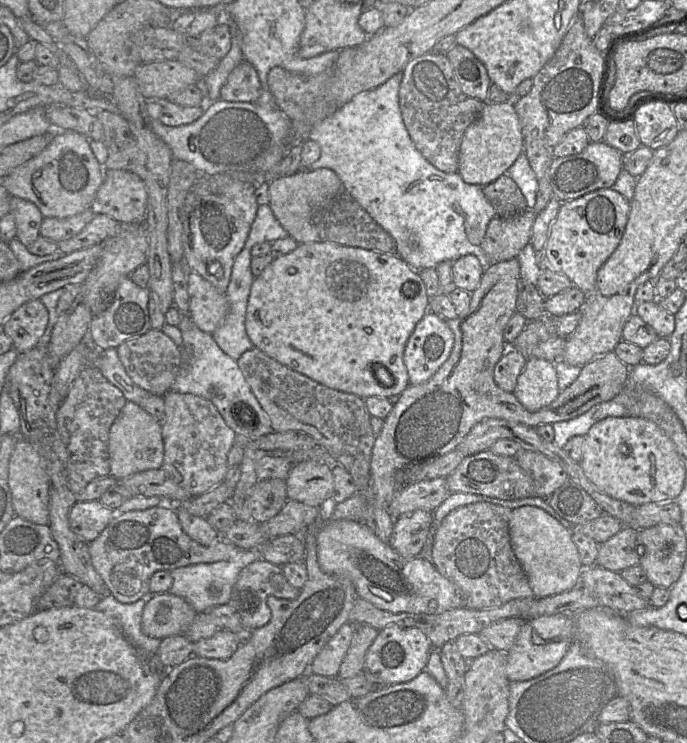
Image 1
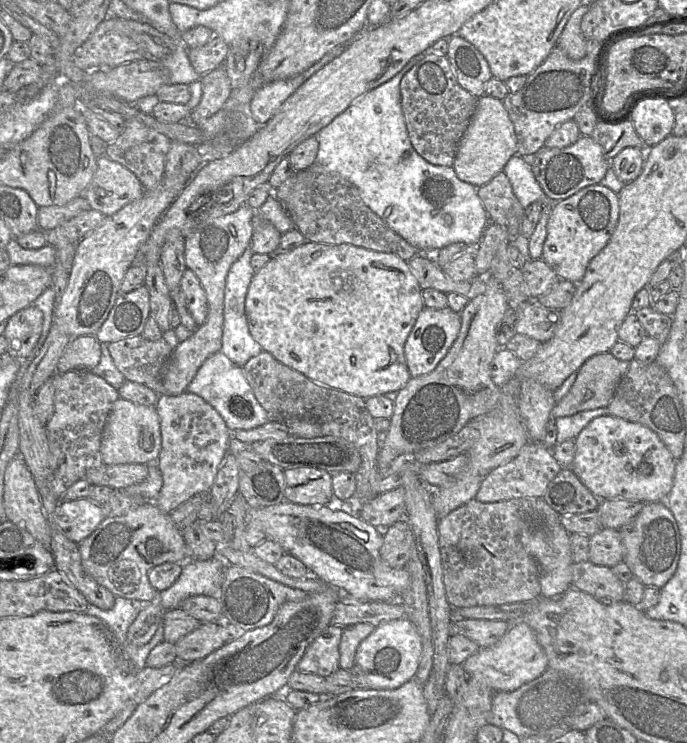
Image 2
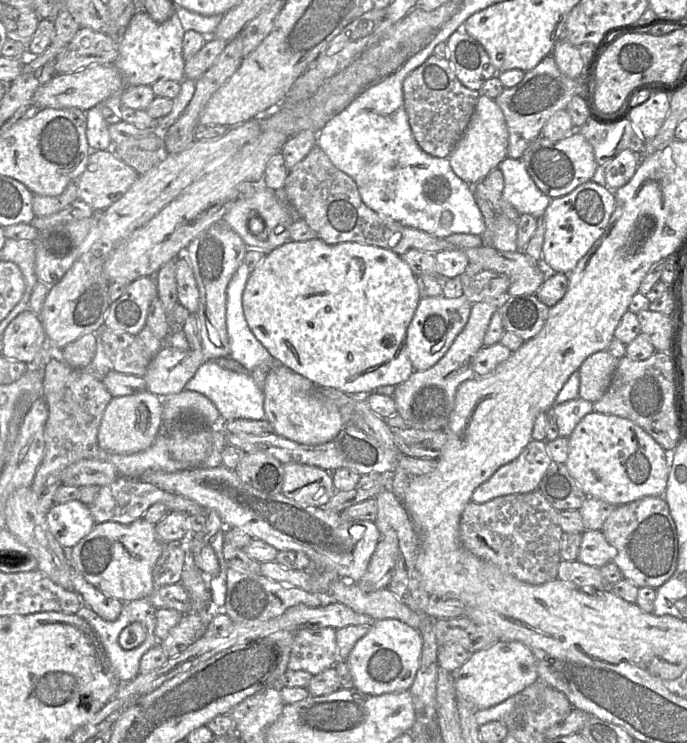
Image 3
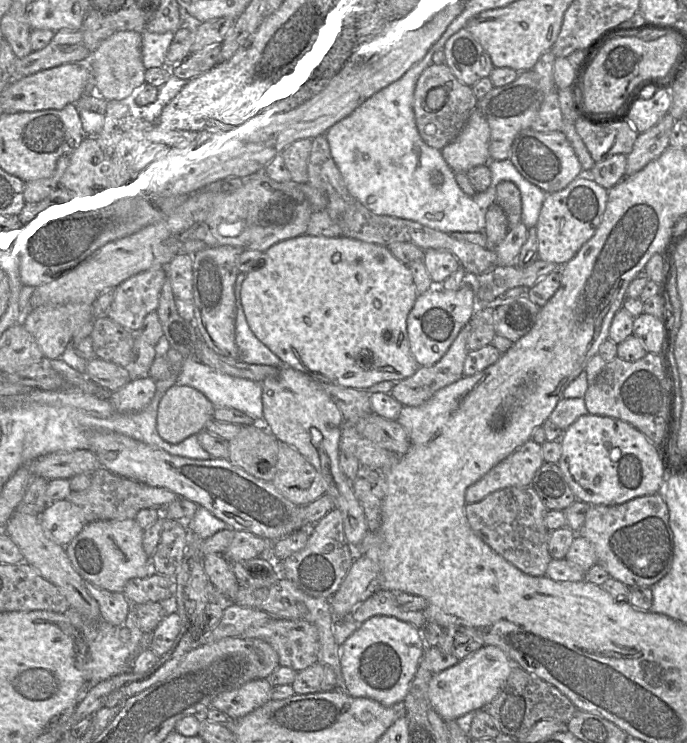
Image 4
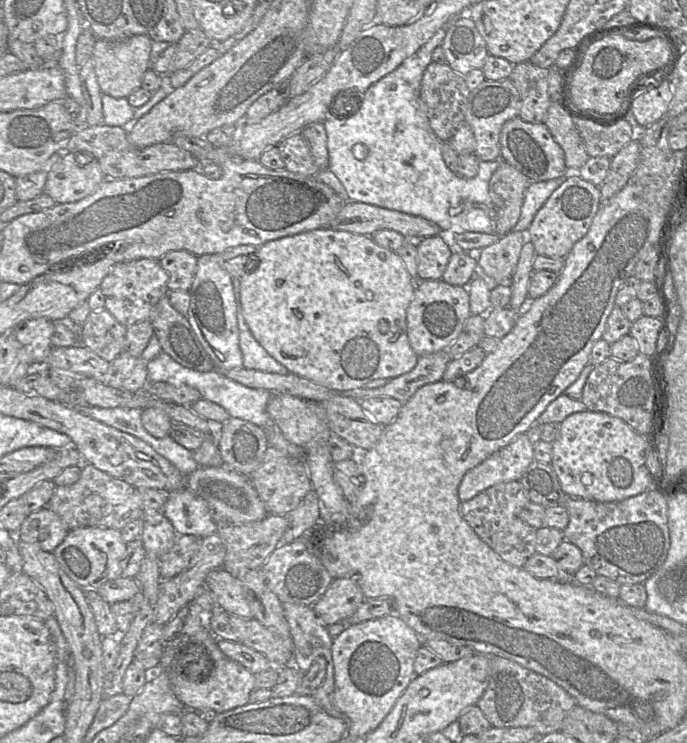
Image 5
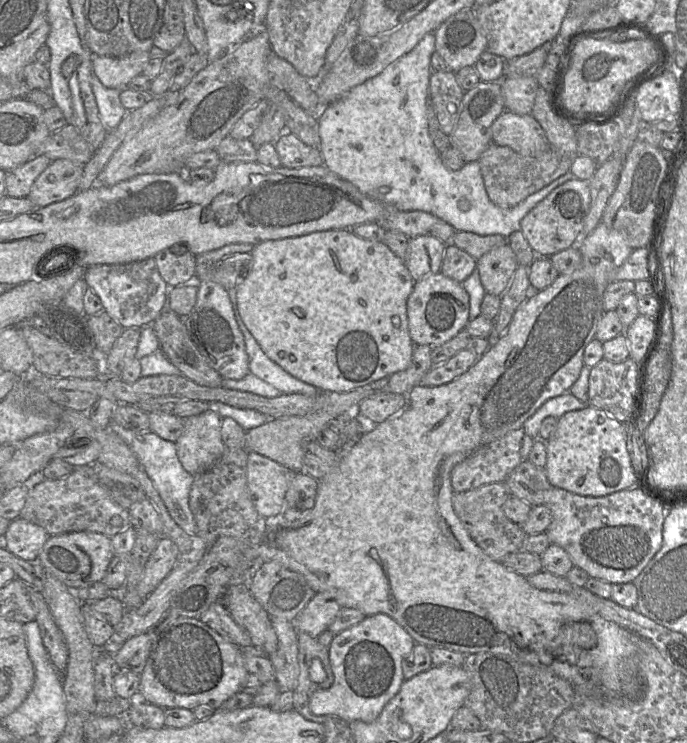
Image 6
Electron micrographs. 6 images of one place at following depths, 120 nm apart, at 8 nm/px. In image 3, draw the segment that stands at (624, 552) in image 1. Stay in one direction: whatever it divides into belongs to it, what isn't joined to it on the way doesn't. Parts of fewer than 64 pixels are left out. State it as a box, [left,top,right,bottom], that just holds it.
[577,530,617,568]

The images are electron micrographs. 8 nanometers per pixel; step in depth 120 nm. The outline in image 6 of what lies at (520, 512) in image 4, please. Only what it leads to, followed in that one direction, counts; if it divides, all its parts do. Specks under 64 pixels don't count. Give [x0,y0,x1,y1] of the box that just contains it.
[452,482,527,561]

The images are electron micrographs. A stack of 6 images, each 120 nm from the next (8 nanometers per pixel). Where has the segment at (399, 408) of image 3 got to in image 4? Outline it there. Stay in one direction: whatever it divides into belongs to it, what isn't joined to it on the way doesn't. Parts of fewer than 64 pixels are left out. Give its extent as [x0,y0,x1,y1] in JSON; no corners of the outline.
[390,322,470,406]

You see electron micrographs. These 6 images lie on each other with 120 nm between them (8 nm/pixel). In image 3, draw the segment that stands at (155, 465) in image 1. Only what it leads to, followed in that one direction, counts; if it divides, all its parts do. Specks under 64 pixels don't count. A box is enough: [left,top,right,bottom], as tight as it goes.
[98,390,162,453]

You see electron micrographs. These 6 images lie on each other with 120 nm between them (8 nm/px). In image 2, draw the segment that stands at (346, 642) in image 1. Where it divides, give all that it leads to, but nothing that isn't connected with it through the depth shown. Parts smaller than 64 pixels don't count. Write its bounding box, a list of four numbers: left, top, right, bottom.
[297,625,343,677]

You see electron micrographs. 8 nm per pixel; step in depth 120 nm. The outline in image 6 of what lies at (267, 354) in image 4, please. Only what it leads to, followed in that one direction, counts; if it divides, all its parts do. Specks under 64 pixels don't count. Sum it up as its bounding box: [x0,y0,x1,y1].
[228,287,321,396]

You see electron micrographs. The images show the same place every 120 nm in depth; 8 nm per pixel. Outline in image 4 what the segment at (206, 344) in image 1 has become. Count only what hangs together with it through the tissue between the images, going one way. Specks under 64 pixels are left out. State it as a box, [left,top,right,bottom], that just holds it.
[175,358,263,425]

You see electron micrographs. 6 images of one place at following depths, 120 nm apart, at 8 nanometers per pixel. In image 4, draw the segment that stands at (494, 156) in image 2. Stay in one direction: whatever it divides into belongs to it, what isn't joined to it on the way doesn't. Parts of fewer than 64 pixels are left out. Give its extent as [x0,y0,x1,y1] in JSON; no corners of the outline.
[442,107,490,173]

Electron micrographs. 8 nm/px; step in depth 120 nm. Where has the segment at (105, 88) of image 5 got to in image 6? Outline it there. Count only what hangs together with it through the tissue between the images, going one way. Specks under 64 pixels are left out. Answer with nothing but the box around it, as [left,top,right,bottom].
[93,51,149,89]

